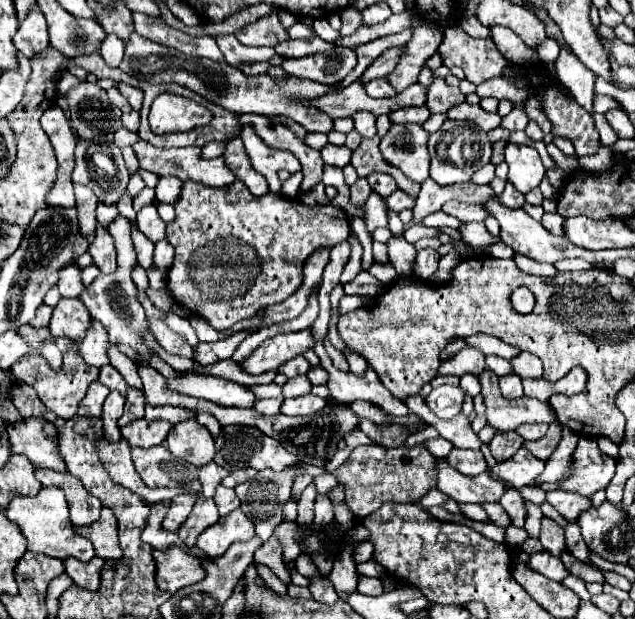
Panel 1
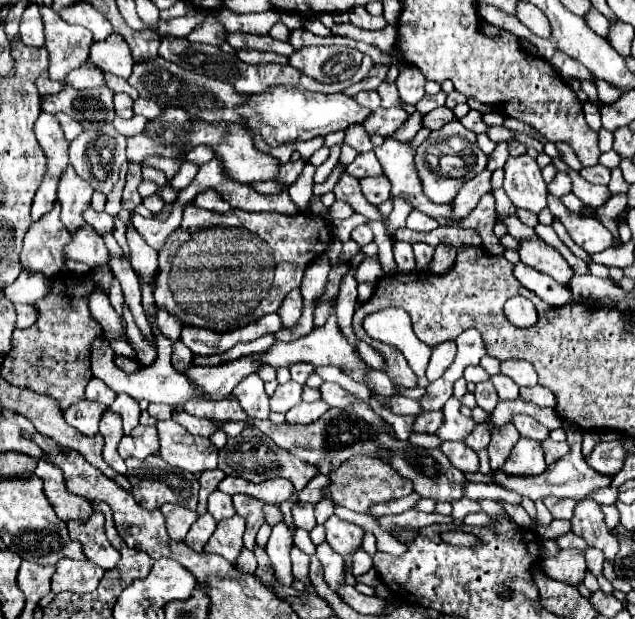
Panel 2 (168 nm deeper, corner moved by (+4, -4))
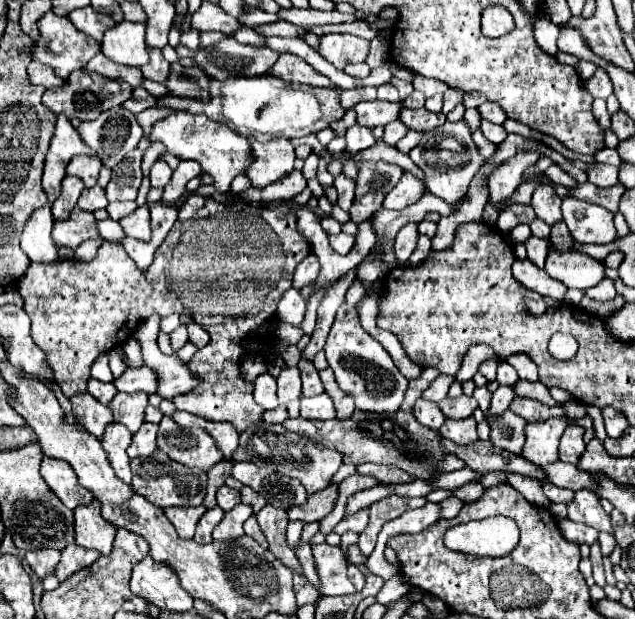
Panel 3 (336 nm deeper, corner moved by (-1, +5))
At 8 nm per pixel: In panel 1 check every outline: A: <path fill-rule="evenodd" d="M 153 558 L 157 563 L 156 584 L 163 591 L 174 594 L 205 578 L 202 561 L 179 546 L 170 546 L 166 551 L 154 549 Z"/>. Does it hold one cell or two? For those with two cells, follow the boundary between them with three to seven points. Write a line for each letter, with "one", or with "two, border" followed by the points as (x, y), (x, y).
A: one

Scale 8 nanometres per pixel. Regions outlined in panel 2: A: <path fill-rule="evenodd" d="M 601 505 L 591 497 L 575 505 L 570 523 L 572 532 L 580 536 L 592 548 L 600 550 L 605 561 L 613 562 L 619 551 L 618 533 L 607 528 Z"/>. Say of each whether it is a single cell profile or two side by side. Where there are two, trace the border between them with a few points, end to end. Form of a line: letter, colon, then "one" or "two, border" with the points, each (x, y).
A: one

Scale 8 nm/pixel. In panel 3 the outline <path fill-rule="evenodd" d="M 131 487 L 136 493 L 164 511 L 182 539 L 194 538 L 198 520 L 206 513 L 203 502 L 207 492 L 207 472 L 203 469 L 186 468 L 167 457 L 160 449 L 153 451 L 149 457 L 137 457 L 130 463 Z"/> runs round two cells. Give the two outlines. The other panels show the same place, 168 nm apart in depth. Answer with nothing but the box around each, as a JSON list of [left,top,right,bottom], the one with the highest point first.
[[130,448,207,510],[163,505,207,540]]

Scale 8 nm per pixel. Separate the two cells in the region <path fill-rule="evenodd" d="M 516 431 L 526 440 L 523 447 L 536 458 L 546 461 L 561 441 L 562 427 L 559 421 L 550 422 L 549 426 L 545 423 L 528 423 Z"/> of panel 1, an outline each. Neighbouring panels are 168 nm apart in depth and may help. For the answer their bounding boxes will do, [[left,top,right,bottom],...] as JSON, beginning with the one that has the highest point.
[[523,421,562,461],[516,423,548,441]]

